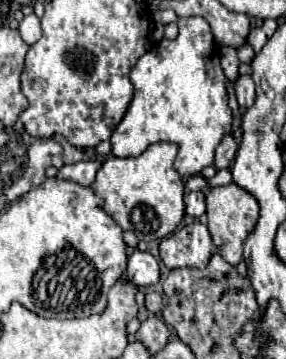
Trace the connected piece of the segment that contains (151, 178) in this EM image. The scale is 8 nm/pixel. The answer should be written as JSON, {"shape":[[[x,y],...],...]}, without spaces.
{"shape":[[[158,142],[136,158],[110,156],[98,168],[92,190],[104,200],[104,210],[122,230],[132,230],[140,240],[150,242],[166,238],[184,216],[184,184],[174,170],[178,154],[176,144]]]}

